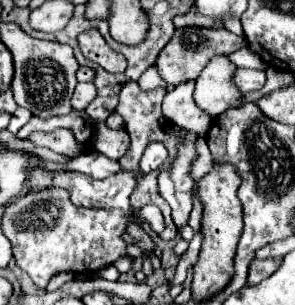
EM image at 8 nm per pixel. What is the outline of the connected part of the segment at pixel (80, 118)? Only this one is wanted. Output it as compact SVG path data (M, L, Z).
M69 112L67 116L53 116L49 120L41 120L41 118L31 118L19 132L17 132L17 138L19 140L27 140L31 132L53 132L57 128L67 128L73 132L77 144L81 146L83 152L89 152L91 146L91 136L93 136L93 120L89 120L89 116L85 112Z

